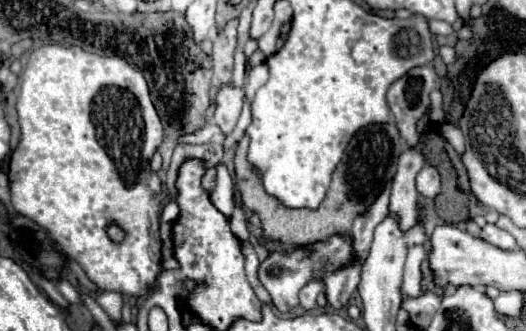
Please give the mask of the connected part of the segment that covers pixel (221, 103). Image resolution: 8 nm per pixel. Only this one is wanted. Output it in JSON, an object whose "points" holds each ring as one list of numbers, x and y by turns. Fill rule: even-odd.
{"points":[[223,84,215,96,213,122,217,122,217,126,225,134,229,134,239,120,241,108,243,108,243,88,233,84]]}

